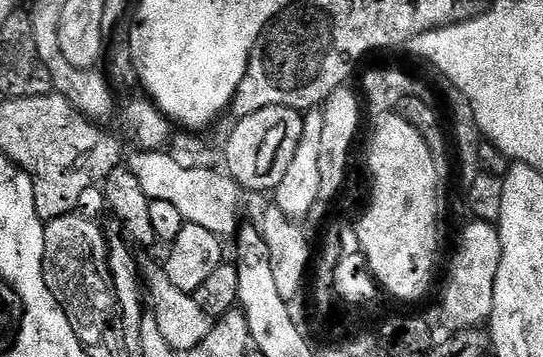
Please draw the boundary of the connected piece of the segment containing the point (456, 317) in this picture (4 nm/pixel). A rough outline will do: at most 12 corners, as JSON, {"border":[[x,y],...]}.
{"border":[[471,220],[447,270],[443,318],[490,319],[499,231]]}

